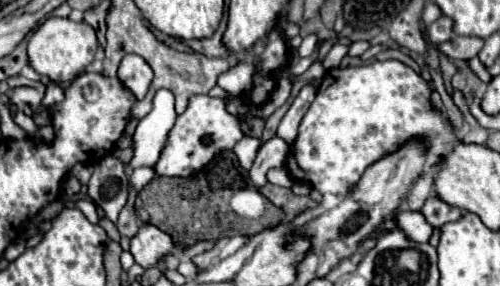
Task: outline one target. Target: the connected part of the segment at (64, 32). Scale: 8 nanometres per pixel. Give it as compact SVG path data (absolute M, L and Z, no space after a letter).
M47 18L29 40L29 64L39 76L49 78L51 82L69 82L79 76L93 60L99 48L97 34L85 22L73 22L69 18Z

